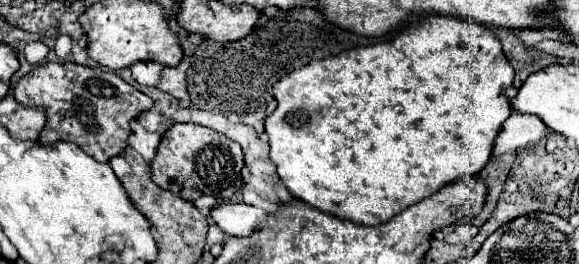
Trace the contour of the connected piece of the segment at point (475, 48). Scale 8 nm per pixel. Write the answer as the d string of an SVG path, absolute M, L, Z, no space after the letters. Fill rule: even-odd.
M422 16L420 20L408 23L407 27L401 30L390 42L380 42L372 46L356 46L352 50L346 50L338 56L330 56L318 62L310 62L300 70L294 70L294 74L288 74L286 78L278 80L274 84L274 98L278 102L276 110L266 118L266 134L270 138L270 158L278 168L278 176L290 190L294 198L300 198L302 202L322 210L330 212L344 220L354 220L356 224L376 226L392 216L400 214L414 202L420 202L422 198L434 194L438 188L460 180L466 174L478 174L494 148L494 140L504 124L504 120L510 116L510 104L506 98L506 88L512 86L514 68L508 68L508 60L502 52L502 46L498 38L492 34L490 28L462 20L452 16ZM500 80L502 90L496 90L492 82Z

